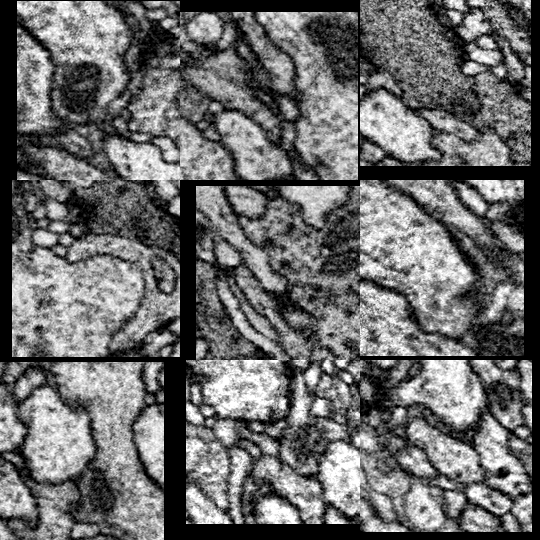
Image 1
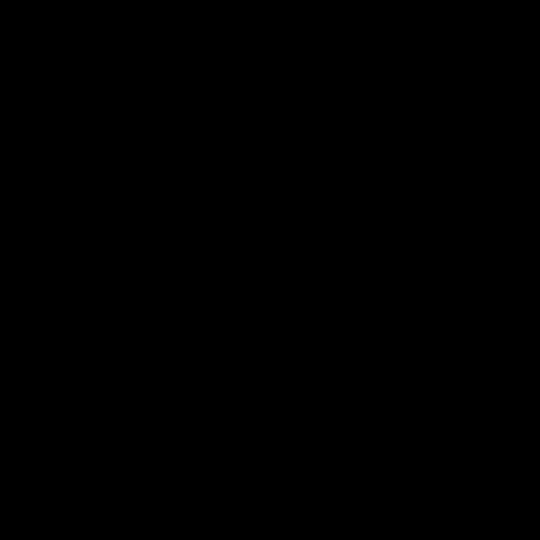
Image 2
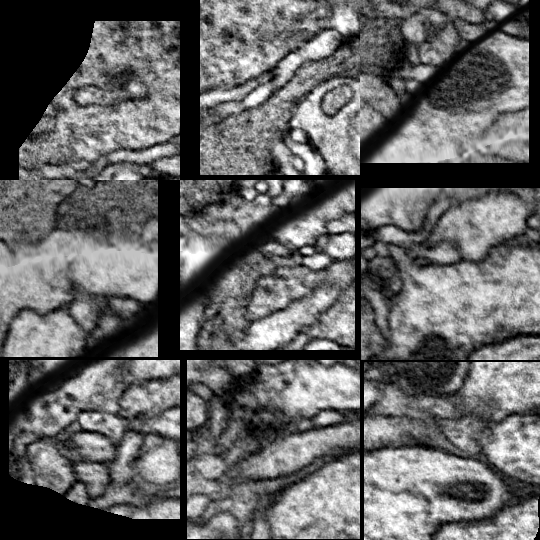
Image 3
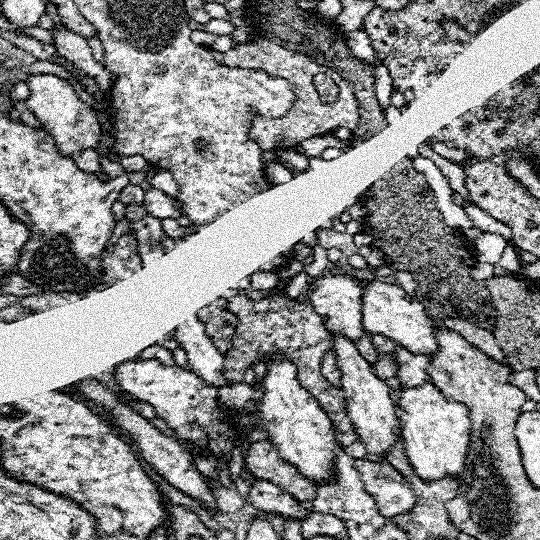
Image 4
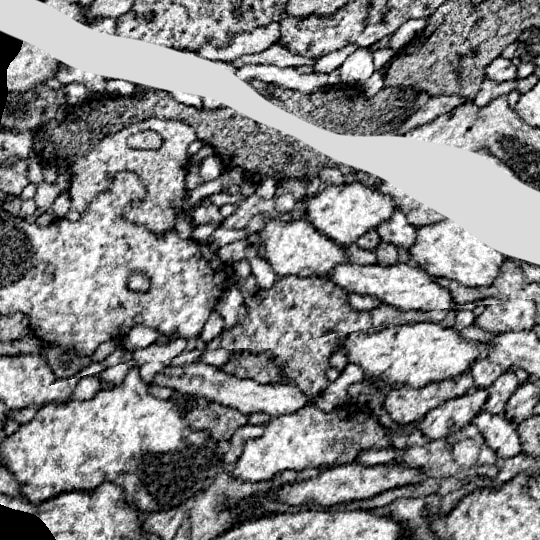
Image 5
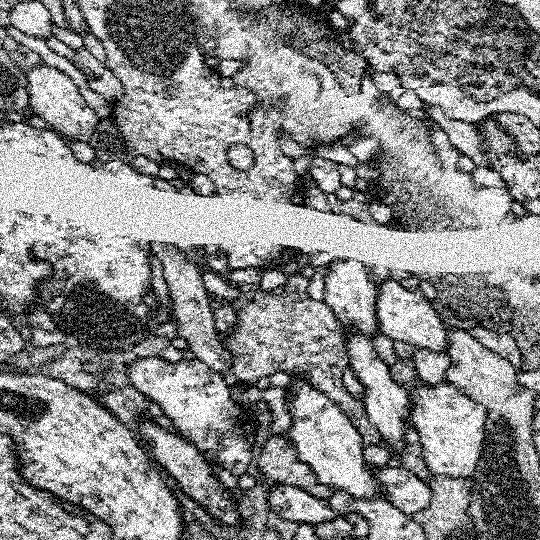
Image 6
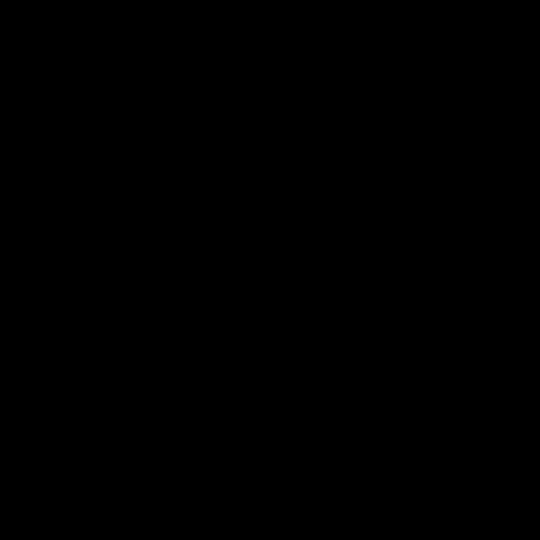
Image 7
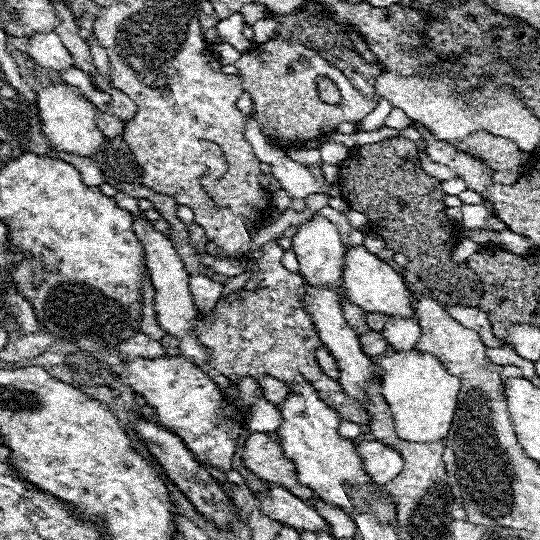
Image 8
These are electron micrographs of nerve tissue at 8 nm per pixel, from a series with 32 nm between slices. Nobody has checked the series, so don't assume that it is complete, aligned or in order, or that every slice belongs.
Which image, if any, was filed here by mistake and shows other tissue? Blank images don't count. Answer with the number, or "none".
none

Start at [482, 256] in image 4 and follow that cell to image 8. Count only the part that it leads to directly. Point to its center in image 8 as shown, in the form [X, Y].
[474, 215]

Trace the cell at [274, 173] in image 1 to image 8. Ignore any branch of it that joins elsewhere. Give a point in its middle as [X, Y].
[71, 122]

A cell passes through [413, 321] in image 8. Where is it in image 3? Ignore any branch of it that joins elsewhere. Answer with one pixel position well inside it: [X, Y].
[85, 309]

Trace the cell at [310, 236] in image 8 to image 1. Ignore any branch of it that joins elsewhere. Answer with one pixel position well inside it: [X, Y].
[342, 472]

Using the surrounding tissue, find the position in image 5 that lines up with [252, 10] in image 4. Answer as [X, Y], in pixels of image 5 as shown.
[45, 159]

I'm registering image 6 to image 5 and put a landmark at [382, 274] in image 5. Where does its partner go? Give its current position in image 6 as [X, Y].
[385, 380]

